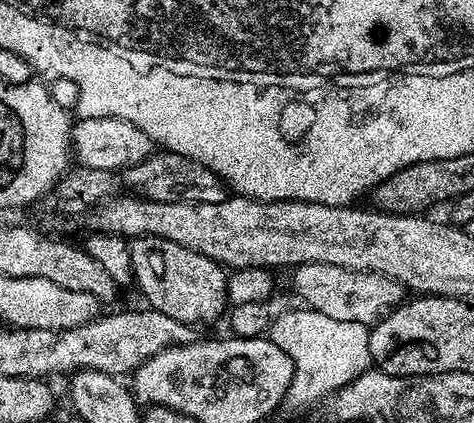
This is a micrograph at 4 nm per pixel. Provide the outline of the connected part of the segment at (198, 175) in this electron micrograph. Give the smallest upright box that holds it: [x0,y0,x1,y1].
[121,149,229,203]

